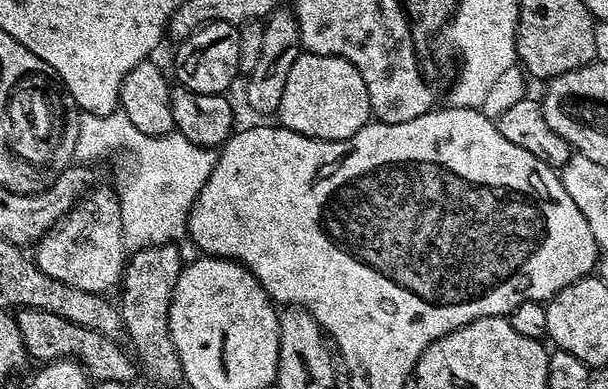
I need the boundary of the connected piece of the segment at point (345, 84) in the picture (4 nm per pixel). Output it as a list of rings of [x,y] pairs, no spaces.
[[[300,53],[293,68],[289,68],[289,77],[285,79],[285,92],[281,95],[277,111],[278,125],[322,142],[344,142],[372,121],[372,118],[365,80],[361,80],[361,72],[357,72],[349,60],[337,56]]]

